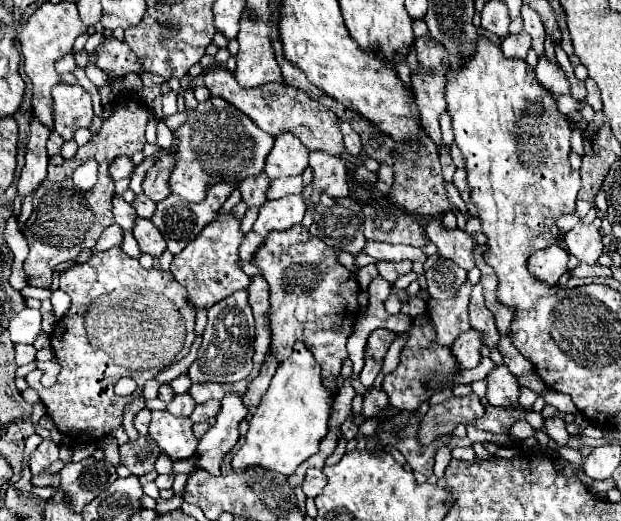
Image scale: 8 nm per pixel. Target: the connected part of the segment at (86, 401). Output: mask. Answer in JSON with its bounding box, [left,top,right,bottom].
[27,247,195,439]

